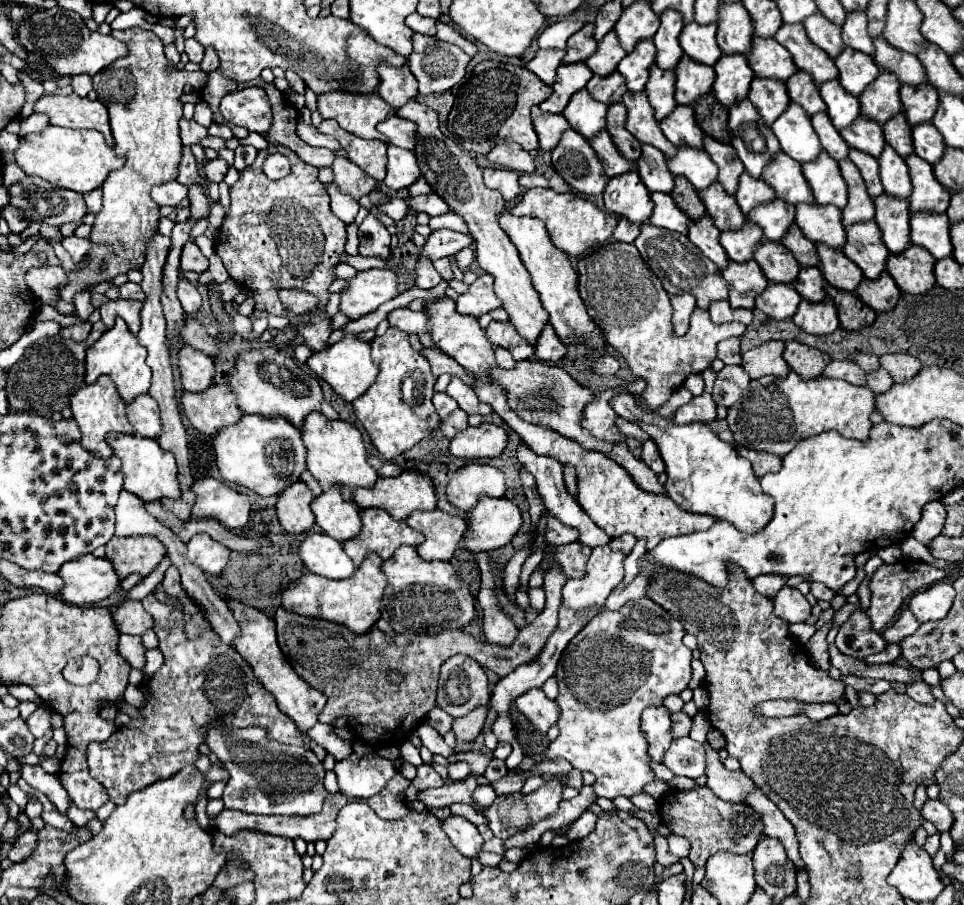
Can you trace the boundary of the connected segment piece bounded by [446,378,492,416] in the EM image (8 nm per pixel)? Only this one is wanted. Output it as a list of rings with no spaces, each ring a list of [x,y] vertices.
[[[452,378],[452,380],[450,380],[450,384],[448,384],[448,388],[446,388],[446,394],[448,394],[450,398],[454,398],[454,400],[458,402],[458,406],[460,406],[466,414],[482,414],[482,416],[486,416],[486,414],[492,412],[492,408],[490,408],[488,404],[484,404],[484,402],[478,400],[478,396],[474,394],[472,386],[464,384],[464,382],[458,380],[458,378]]]

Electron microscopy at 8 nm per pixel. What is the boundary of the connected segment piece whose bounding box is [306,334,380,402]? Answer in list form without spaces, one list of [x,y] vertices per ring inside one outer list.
[[[346,334],[340,342],[328,346],[322,352],[312,354],[306,364],[310,366],[310,370],[316,376],[326,380],[332,386],[332,390],[336,394],[340,394],[346,402],[354,402],[356,398],[360,398],[374,384],[374,380],[378,376],[378,370],[380,370],[380,366],[372,360],[370,344],[358,340],[354,334]]]

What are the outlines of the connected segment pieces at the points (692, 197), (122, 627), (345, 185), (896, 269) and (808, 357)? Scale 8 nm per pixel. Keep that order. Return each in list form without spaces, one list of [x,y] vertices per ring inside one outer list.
[[[682,176],[676,178],[674,202],[680,206],[682,212],[688,214],[688,218],[690,218],[692,222],[700,220],[700,218],[706,214],[706,208],[704,208],[704,204],[702,204],[698,192],[696,192],[694,186],[692,186],[686,178],[682,178]]]
[[[140,600],[120,602],[112,612],[112,620],[120,634],[142,634],[152,628],[152,618],[144,612]]]
[[[336,156],[332,162],[332,172],[334,172],[334,182],[342,188],[342,192],[354,196],[356,200],[364,194],[370,194],[378,182],[372,180],[368,174],[364,174],[362,168],[352,164],[348,158]]]
[[[910,244],[902,254],[890,256],[886,268],[894,278],[896,286],[912,296],[924,294],[934,288],[934,262],[932,256],[914,244]]]
[[[786,342],[784,360],[800,378],[810,380],[810,378],[822,376],[824,368],[830,364],[832,358],[828,354],[824,354],[816,348],[804,346],[800,342]]]

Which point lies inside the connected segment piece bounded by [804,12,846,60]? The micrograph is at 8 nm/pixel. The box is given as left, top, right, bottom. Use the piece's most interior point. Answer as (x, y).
(822, 32)

